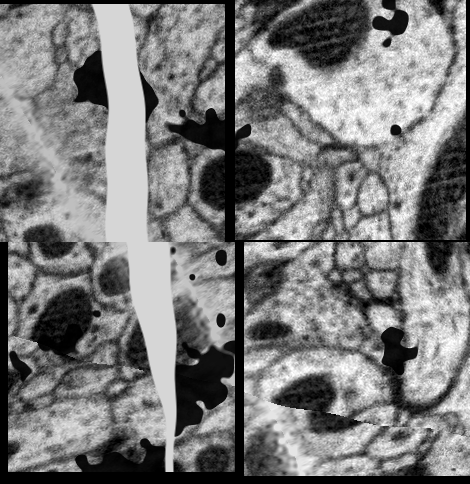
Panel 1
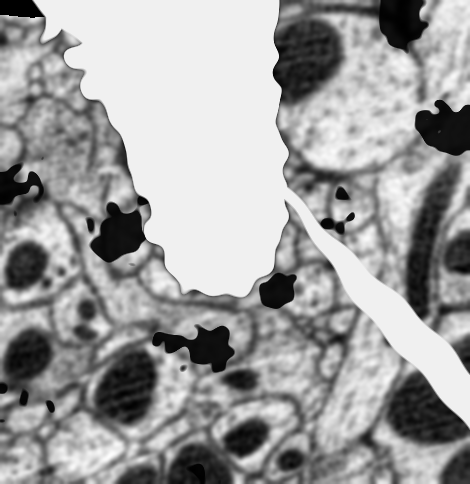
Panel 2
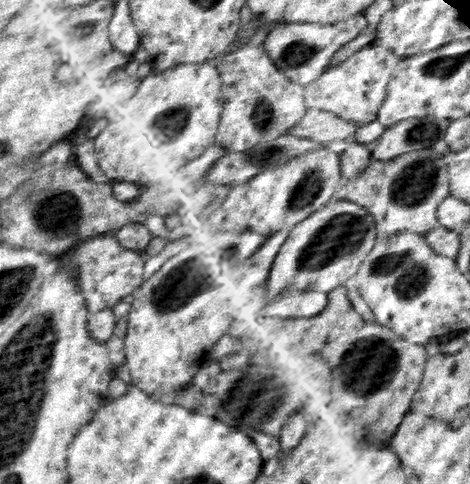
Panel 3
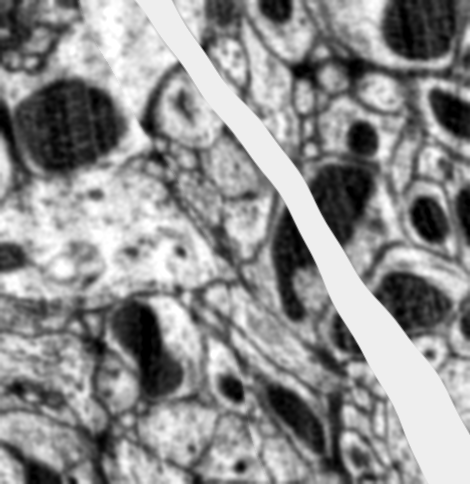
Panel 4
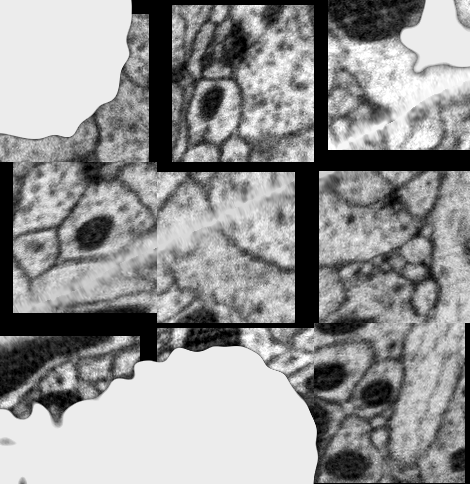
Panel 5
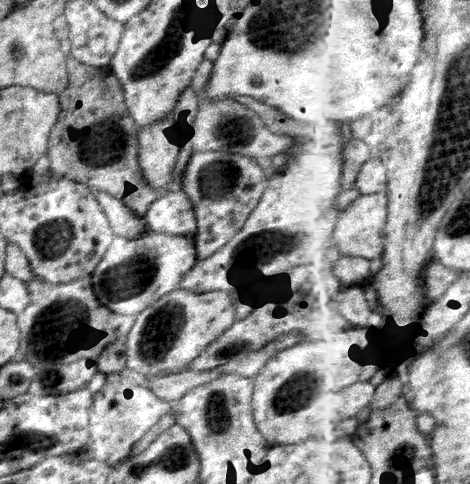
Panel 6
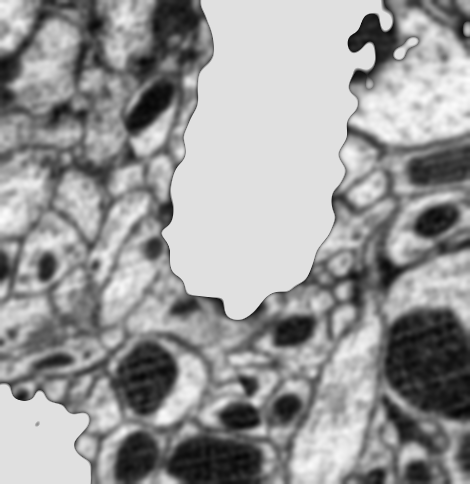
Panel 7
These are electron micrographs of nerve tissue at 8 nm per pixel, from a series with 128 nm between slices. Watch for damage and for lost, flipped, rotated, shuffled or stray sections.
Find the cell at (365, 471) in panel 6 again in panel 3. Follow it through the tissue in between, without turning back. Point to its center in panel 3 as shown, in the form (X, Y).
(122, 36)

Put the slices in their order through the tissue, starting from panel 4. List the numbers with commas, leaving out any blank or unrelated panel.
4, 7, 5, 2, 1, 6, 3

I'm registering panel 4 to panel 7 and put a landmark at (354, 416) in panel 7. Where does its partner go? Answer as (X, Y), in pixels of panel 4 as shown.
(467, 95)

